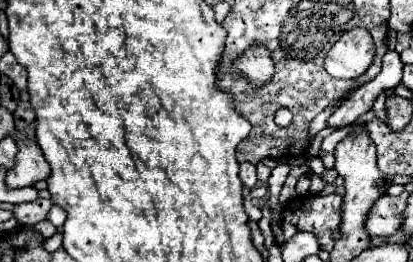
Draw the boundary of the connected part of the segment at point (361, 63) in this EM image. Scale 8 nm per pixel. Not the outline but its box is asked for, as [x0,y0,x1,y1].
[324,28,370,78]

